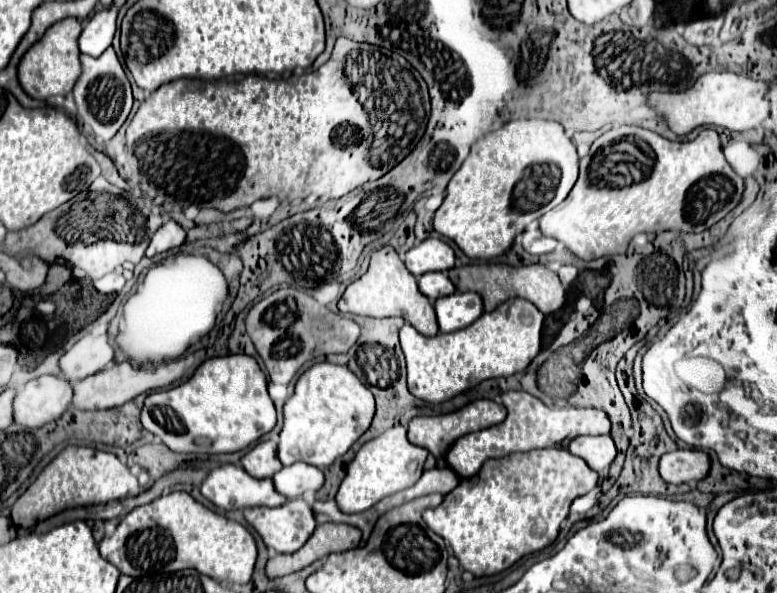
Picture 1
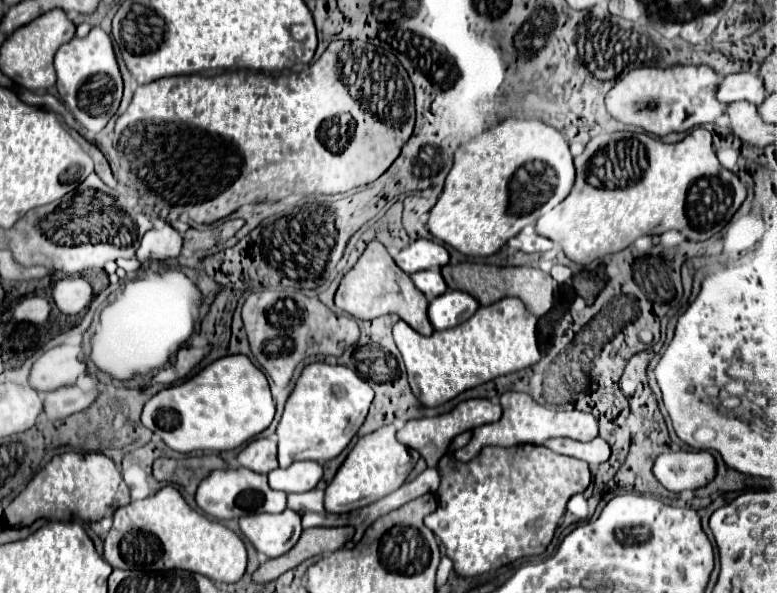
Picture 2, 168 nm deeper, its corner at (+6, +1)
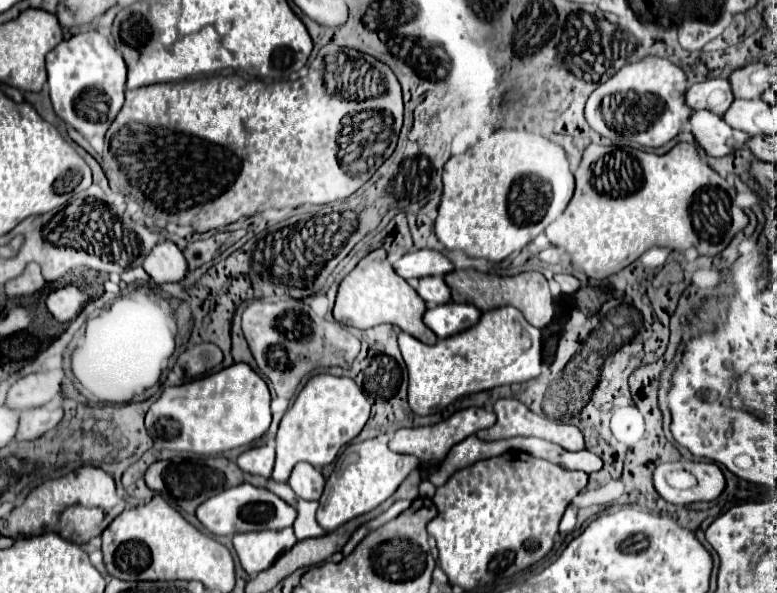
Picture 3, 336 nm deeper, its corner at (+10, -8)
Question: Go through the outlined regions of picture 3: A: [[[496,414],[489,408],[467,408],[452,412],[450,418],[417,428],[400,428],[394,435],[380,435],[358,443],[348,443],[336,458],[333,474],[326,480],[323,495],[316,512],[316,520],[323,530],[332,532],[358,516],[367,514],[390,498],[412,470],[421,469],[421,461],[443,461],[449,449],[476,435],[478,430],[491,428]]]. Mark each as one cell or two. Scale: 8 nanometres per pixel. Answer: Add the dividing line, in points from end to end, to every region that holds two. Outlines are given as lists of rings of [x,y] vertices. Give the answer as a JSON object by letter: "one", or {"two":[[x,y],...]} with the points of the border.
{"A":{"two":[[389,436],[387,445],[393,451],[414,455],[420,461]]}}

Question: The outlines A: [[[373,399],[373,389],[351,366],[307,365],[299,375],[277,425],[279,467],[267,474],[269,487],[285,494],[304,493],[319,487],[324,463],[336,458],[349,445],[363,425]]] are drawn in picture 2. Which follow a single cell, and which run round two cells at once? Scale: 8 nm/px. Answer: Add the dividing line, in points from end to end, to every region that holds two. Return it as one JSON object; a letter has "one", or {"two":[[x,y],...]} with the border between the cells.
{"A":{"two":[[322,465],[314,460],[297,460],[285,467],[279,467]]}}

